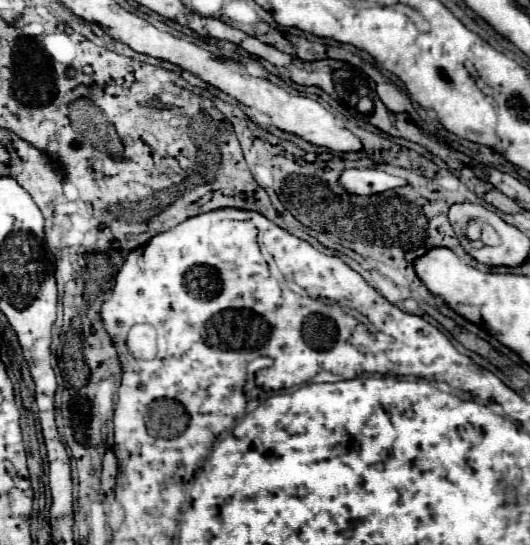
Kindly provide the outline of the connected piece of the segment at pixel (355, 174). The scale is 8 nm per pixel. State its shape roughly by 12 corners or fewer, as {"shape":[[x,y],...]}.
{"shape":[[373,167],[346,169],[347,194],[381,194],[401,187],[401,177]]}

